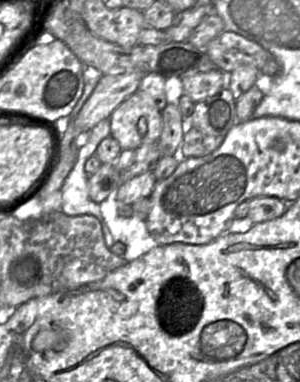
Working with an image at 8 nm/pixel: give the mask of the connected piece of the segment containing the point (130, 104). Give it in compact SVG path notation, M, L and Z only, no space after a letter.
M136 91L110 116L110 133L122 150L158 143L163 128L162 112Z

